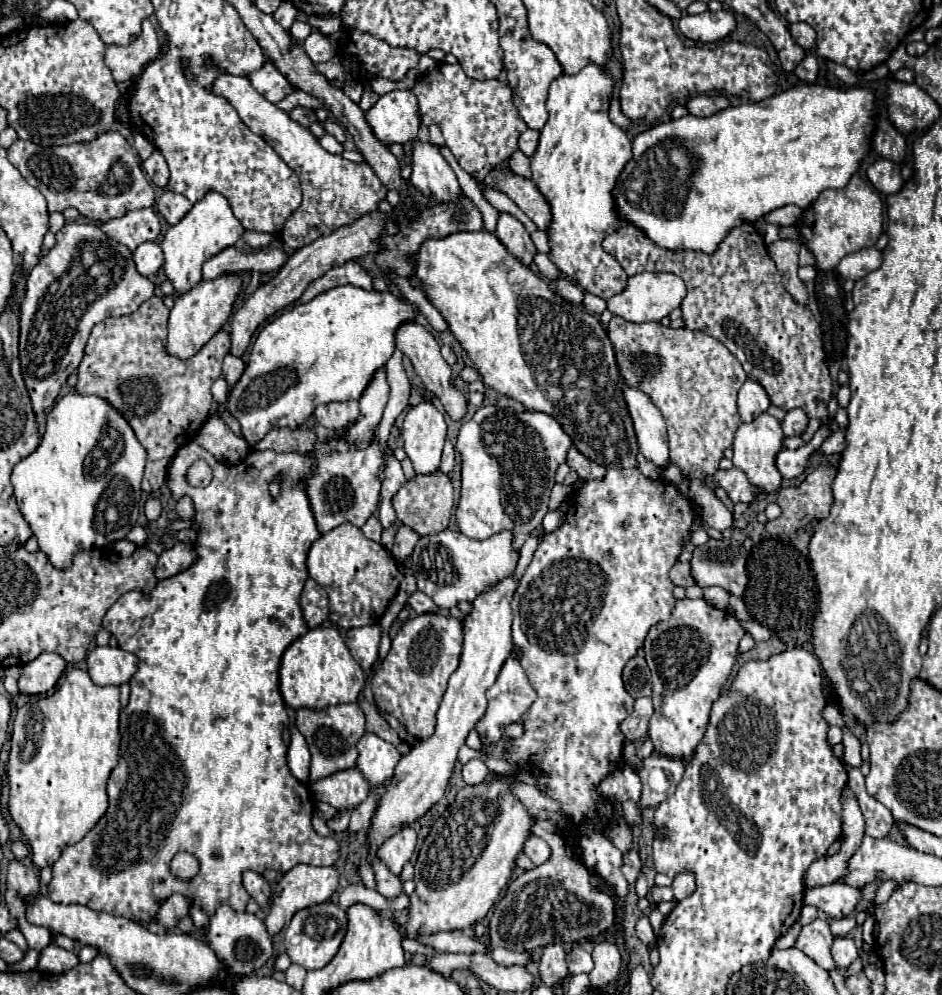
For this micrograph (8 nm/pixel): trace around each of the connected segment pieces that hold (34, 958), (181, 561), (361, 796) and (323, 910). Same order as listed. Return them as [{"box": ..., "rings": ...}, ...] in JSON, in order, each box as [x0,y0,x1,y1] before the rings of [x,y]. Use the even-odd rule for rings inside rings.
[{"box":[9,951,39,971],"rings":[[[29,951],[23,961],[13,963],[9,969],[11,969],[11,971],[31,971],[31,969],[37,967],[37,963],[39,963],[39,953],[37,953],[37,951]]]},{"box":[155,543,197,579],"rings":[[[175,543],[171,549],[167,549],[159,555],[159,561],[155,565],[155,577],[157,579],[173,577],[173,575],[185,571],[195,559],[197,559],[197,555],[193,549],[189,549],[189,543]]]},{"box":[309,767,369,809],"rings":[[[357,767],[333,773],[309,785],[315,801],[323,801],[335,809],[355,809],[369,795],[369,783]]]},{"box":[285,901,349,971],"rings":[[[331,901],[297,911],[295,917],[289,921],[289,925],[285,927],[287,955],[291,957],[293,963],[305,967],[307,971],[323,969],[337,955],[337,951],[345,939],[345,933],[347,933],[347,923],[349,923],[347,913]]]}]

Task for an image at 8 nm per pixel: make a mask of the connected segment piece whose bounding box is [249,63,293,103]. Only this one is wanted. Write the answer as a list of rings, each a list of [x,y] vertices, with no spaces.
[[[265,63],[259,71],[253,71],[253,75],[249,75],[249,81],[271,103],[285,99],[293,91],[293,87],[287,83],[285,75],[281,75],[279,69],[273,67],[271,63]]]

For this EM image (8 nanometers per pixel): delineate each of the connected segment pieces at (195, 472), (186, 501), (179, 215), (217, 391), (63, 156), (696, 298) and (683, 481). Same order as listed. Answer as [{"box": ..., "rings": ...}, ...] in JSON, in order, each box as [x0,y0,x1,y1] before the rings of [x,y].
[{"box":[187,459,213,485],"rings":[[[203,459],[193,463],[187,471],[187,483],[189,485],[209,485],[211,479],[213,479],[213,471]]]},{"box":[177,495,195,519],"rings":[[[183,495],[181,499],[177,499],[177,515],[181,517],[181,519],[191,519],[193,515],[195,515],[195,509],[193,509],[193,501],[191,501],[191,497],[187,497],[187,495]]]},{"box":[157,191,193,225],"rings":[[[163,191],[163,195],[157,199],[157,211],[167,219],[169,225],[179,223],[191,211],[191,207],[193,205],[189,203],[189,199],[171,191]]]},{"box":[213,377,227,403],"rings":[[[219,377],[215,383],[213,383],[213,399],[215,403],[225,403],[227,401],[227,383],[223,377]]]},{"box":[7,131,155,223],"rings":[[[107,131],[89,143],[61,147],[41,147],[17,139],[7,153],[9,161],[21,171],[25,181],[43,193],[49,213],[75,207],[83,217],[105,223],[123,217],[129,211],[153,207],[155,203],[155,191],[141,171],[137,151],[117,131]]]},{"box":[601,223,831,419],"rings":[[[743,223],[735,227],[727,235],[725,243],[721,243],[717,253],[713,255],[705,255],[699,251],[661,249],[655,243],[649,243],[649,239],[645,239],[645,235],[641,235],[641,231],[637,231],[637,227],[631,227],[631,225],[625,225],[617,229],[615,233],[607,235],[601,245],[609,255],[613,255],[619,261],[619,265],[625,269],[629,277],[645,273],[645,271],[651,271],[651,273],[665,271],[665,273],[679,275],[687,285],[687,297],[683,299],[683,305],[681,305],[685,329],[703,331],[715,337],[717,341],[721,341],[739,359],[747,379],[763,385],[763,389],[767,391],[771,399],[771,405],[781,409],[799,407],[809,417],[827,419],[827,405],[831,399],[831,377],[825,363],[821,327],[815,321],[813,313],[805,305],[797,303],[785,291],[781,277],[777,273],[777,267],[773,259],[769,257],[767,245],[761,239],[755,225]]]},{"box":[661,461,689,495],"rings":[[[669,461],[667,467],[661,471],[661,479],[669,479],[669,483],[677,483],[677,487],[681,487],[681,493],[687,495],[687,487],[689,487],[689,479],[681,473],[681,469]]]}]

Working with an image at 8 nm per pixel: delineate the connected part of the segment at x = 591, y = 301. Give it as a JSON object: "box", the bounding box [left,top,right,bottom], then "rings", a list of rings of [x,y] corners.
{"box":[583,293,607,315],"rings":[[[585,293],[585,303],[583,303],[583,307],[585,307],[589,313],[593,313],[593,315],[601,315],[601,313],[607,309],[605,299],[601,299],[601,297],[597,297],[597,295],[591,295],[591,293]]]}

